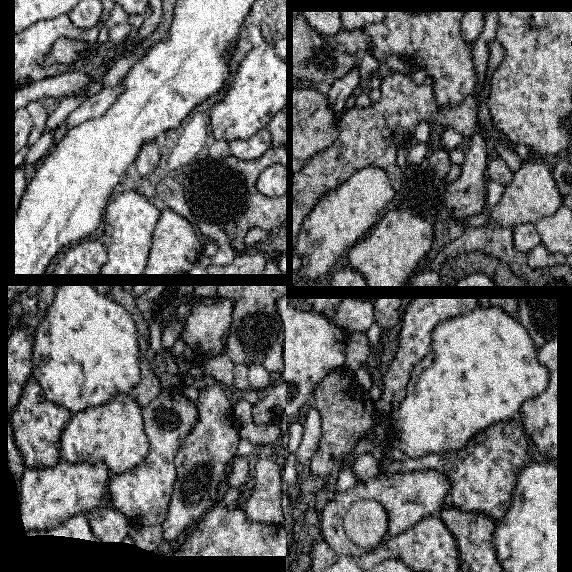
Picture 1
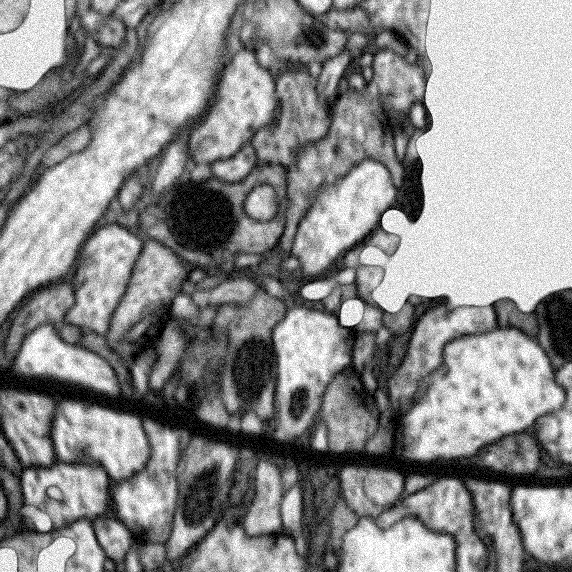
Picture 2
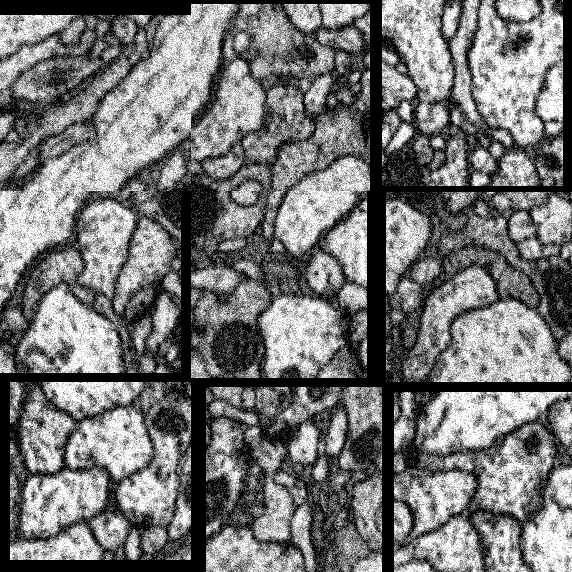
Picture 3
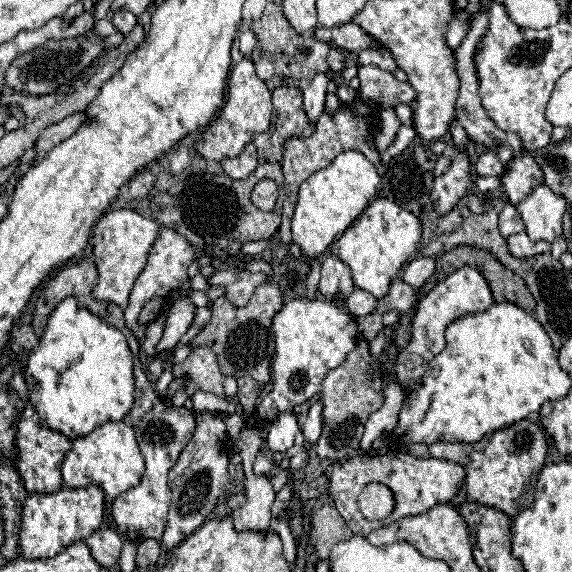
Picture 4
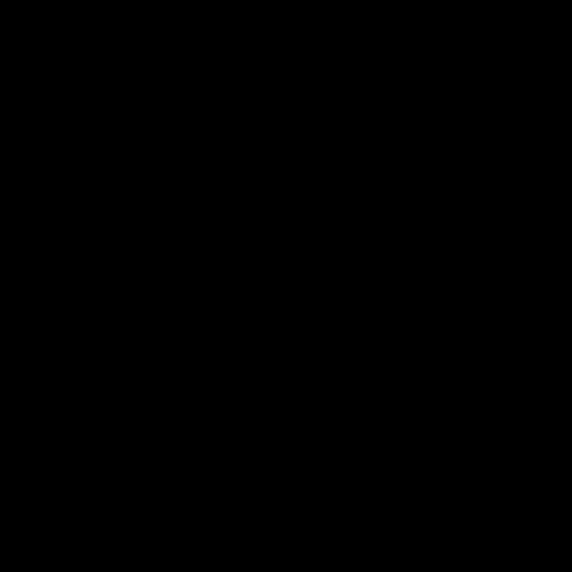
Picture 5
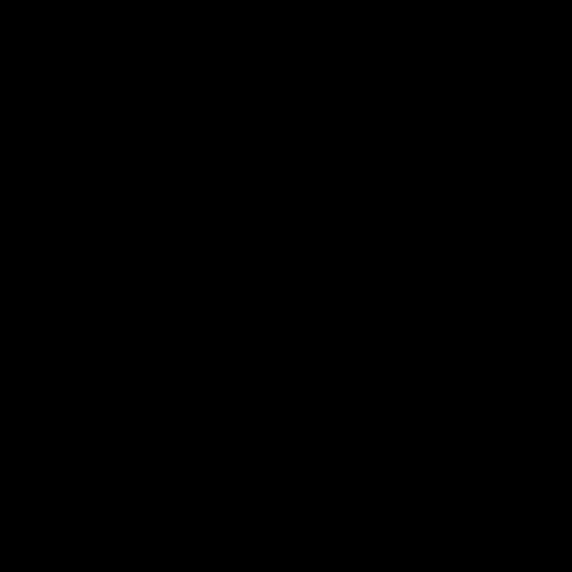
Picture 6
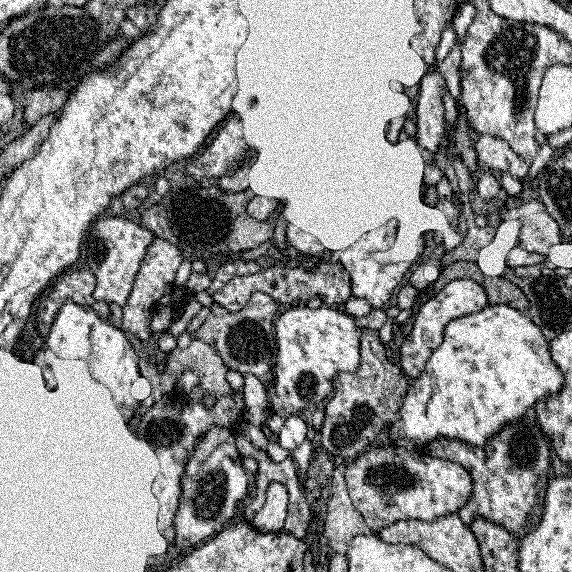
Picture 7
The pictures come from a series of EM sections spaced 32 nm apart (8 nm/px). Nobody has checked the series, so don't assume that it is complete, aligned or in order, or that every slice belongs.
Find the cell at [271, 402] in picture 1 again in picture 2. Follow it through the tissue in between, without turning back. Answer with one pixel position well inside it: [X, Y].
[309, 349]

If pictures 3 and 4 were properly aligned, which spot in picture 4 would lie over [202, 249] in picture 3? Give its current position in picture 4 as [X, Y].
[224, 250]

